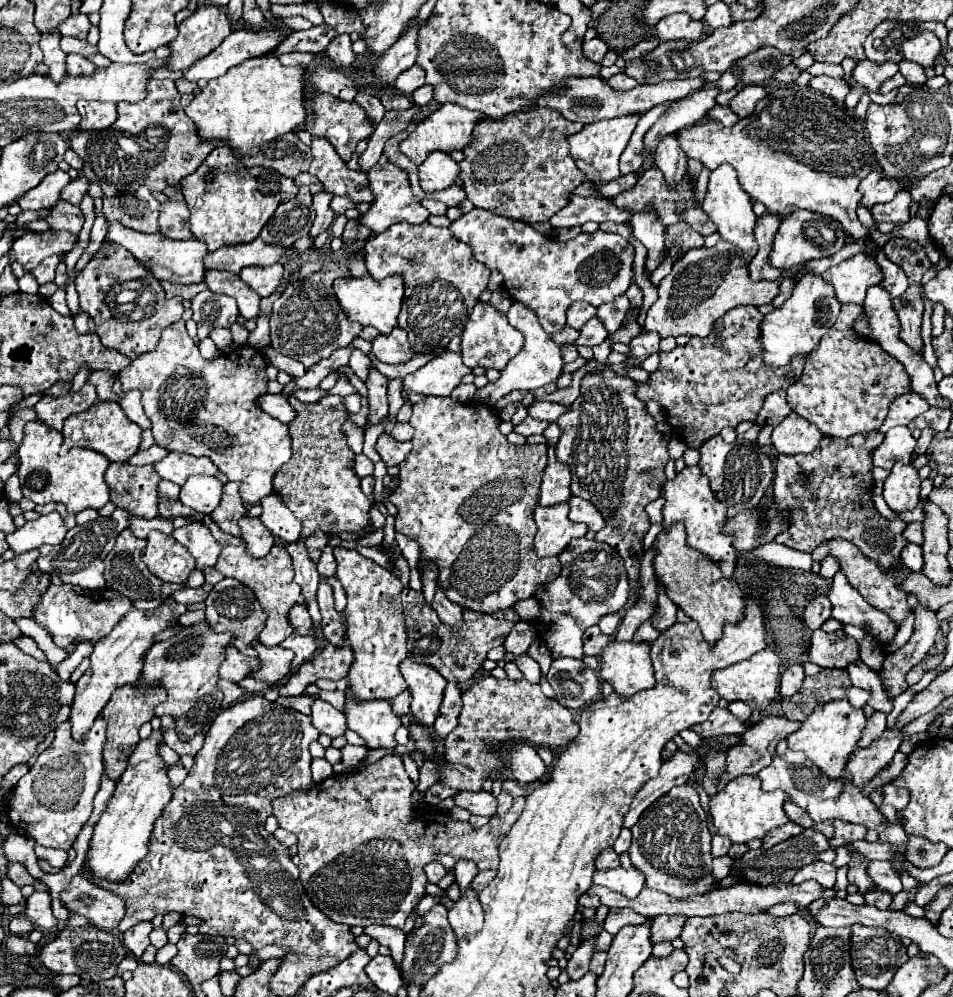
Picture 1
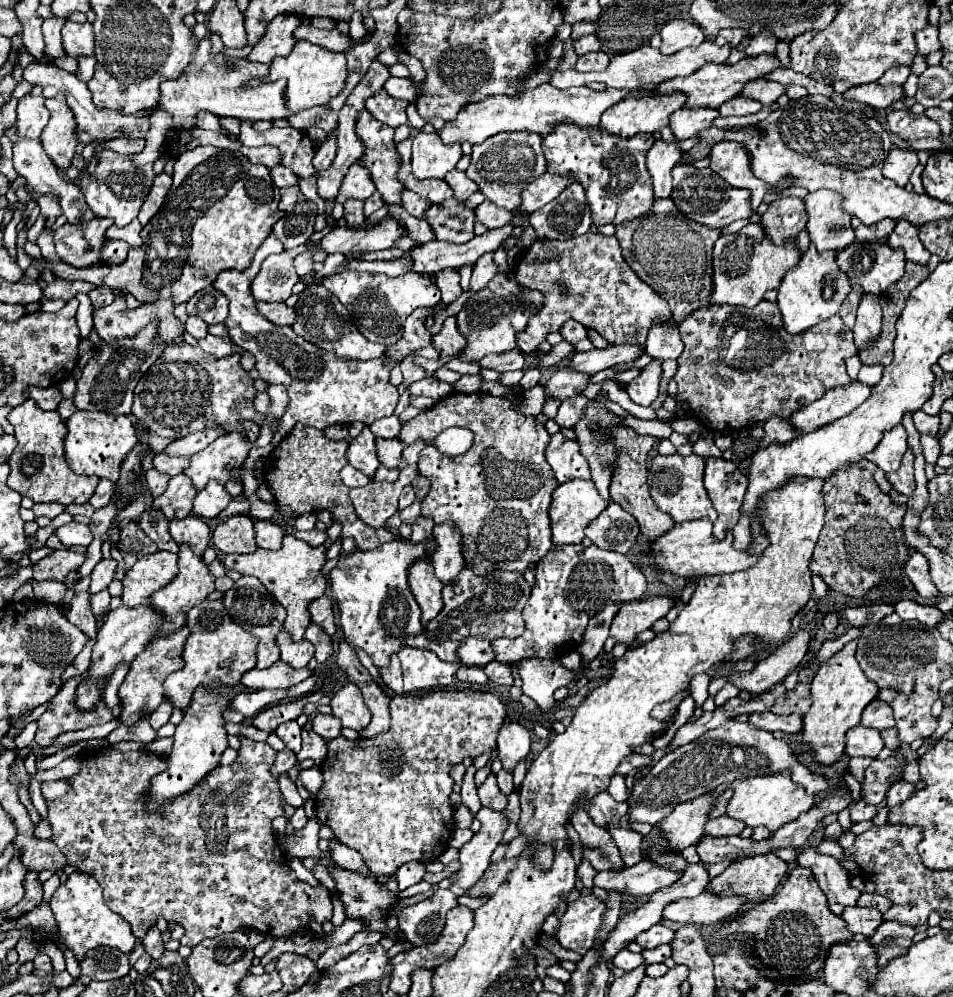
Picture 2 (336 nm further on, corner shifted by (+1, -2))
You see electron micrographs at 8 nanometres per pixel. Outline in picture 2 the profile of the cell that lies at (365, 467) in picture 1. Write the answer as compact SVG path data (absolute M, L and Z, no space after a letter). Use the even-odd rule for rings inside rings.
M346 464L342 470L340 470L340 476L342 476L342 482L348 486L348 488L358 488L358 486L364 486L370 482L368 476L364 476L362 472L358 472L354 466Z

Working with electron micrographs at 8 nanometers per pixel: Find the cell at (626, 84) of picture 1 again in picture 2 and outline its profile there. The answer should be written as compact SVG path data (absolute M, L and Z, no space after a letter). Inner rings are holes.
M592 52L592 54L578 58L576 70L580 70L580 72L602 72L604 68L608 68L608 60L610 60L610 56L606 52Z

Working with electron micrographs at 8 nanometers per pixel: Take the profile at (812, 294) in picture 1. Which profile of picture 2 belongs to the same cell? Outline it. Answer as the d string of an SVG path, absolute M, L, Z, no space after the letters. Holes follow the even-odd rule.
M810 244L810 248L802 254L800 262L788 270L788 274L784 276L780 288L778 288L778 308L784 320L784 328L788 334L802 334L808 328L816 326L822 320L832 318L834 314L838 314L840 304L846 300L848 292L850 292L850 284L846 274L836 266L834 260L834 252L818 252L814 244ZM828 284L828 296L824 294Z

